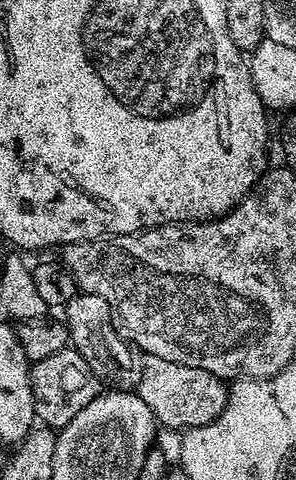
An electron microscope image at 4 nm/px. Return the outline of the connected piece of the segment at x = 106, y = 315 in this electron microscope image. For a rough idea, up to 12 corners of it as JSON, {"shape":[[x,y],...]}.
{"shape":[[77,293],[64,321],[101,384],[135,390],[141,360],[111,300]]}

